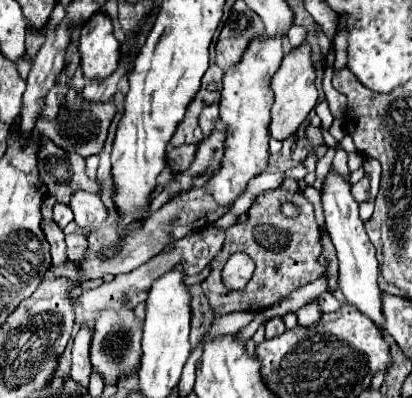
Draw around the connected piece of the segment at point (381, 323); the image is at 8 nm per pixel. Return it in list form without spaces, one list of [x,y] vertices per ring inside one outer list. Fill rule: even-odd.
[[[327,174],[325,188],[323,188],[323,210],[325,210],[325,224],[327,232],[331,236],[331,242],[337,250],[339,260],[339,288],[345,296],[345,300],[353,306],[357,306],[363,314],[367,314],[379,328],[385,328],[385,320],[381,320],[381,290],[377,286],[377,258],[375,248],[363,228],[363,220],[359,218],[359,206],[353,200],[349,192],[349,184],[343,180],[343,176]]]

